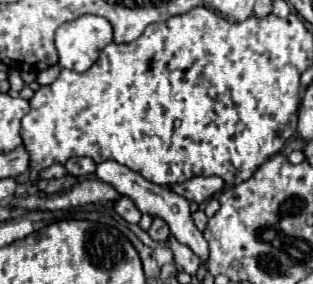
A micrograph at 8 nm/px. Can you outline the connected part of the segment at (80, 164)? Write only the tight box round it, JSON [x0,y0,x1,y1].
[65,157,95,177]

